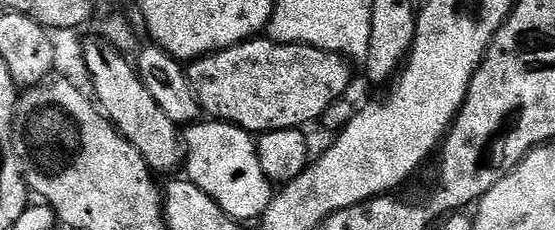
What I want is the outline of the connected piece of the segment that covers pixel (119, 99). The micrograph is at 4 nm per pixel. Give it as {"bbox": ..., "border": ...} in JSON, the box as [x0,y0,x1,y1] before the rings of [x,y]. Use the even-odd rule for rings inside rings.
{"bbox":[85,38,187,175],"border":[[[93,38],[85,46],[85,70],[93,81],[92,93],[106,118],[116,126],[117,131],[143,156],[143,160],[154,175],[169,174],[184,167],[187,151],[182,131],[155,104],[155,96],[147,92],[143,80],[137,75],[134,63],[124,58],[113,43]],[[117,53],[117,54],[116,54]],[[97,93],[97,94],[96,94]]]}

